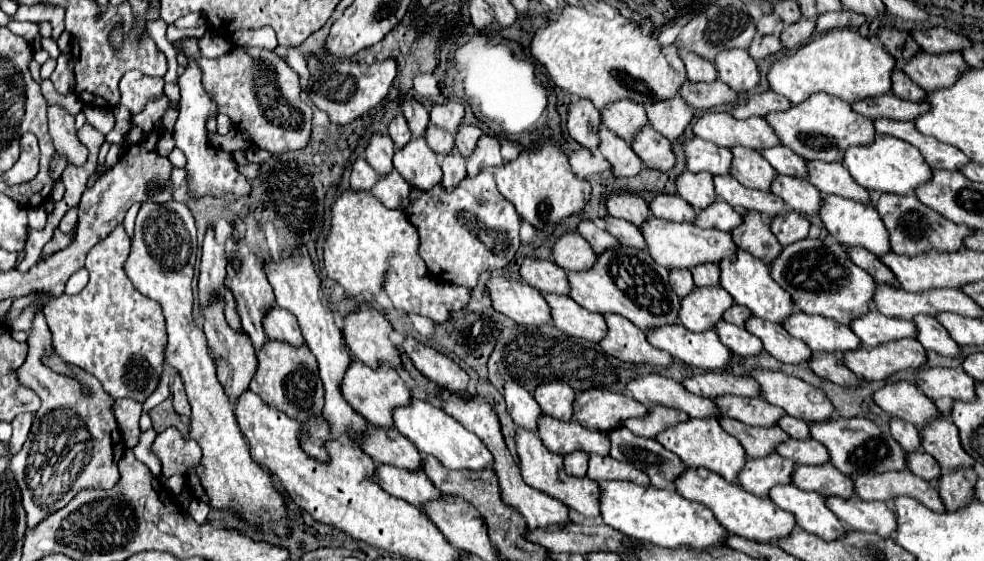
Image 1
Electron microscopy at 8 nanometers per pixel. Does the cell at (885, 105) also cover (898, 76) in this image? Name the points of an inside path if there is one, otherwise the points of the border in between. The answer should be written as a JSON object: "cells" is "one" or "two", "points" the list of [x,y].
{"cells":"two","points":[[890,92],[893,92],[897,97],[900,97],[901,99],[906,99],[907,101],[917,103],[923,101]]}

